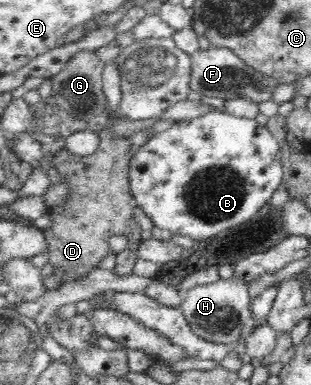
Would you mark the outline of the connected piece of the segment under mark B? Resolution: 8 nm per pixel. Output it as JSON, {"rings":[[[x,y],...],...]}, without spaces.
{"rings":[[[211,109],[197,117],[173,122],[163,133],[150,137],[131,159],[128,175],[134,205],[144,210],[156,227],[199,242],[251,220],[283,183],[284,170],[279,142],[267,126],[261,126],[255,118],[235,117],[225,110]]]}

